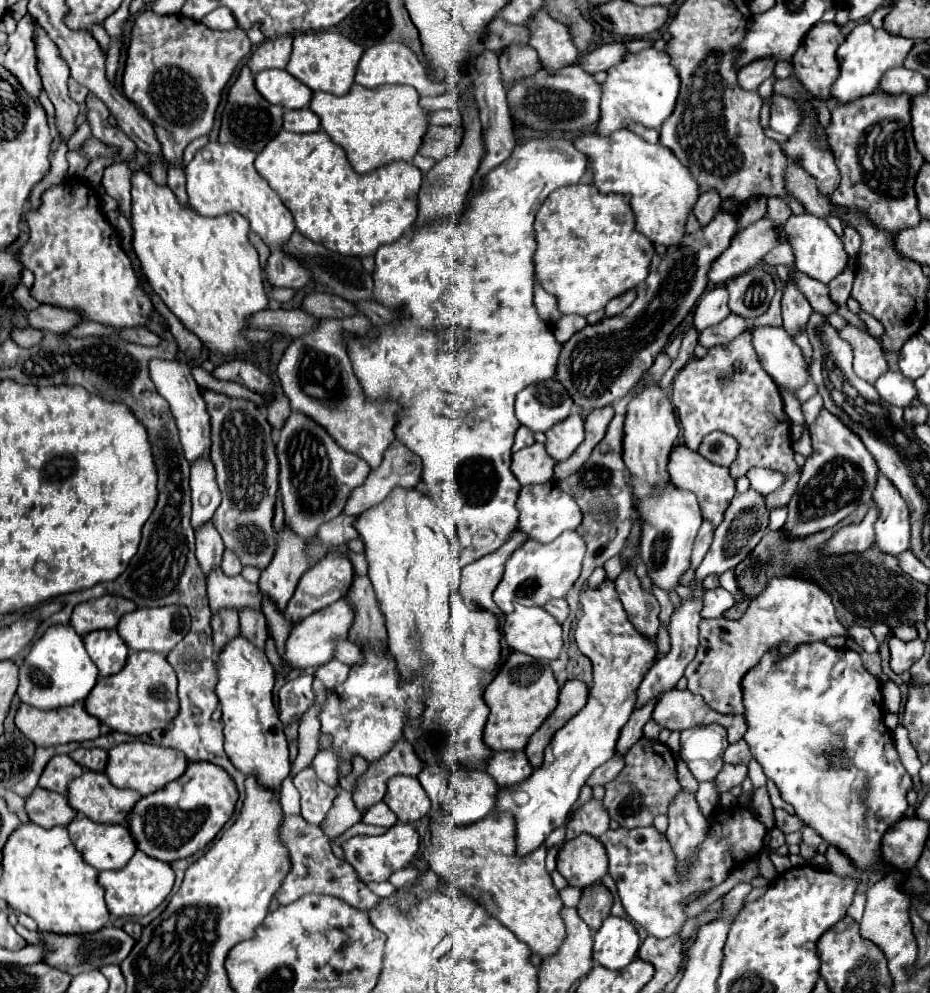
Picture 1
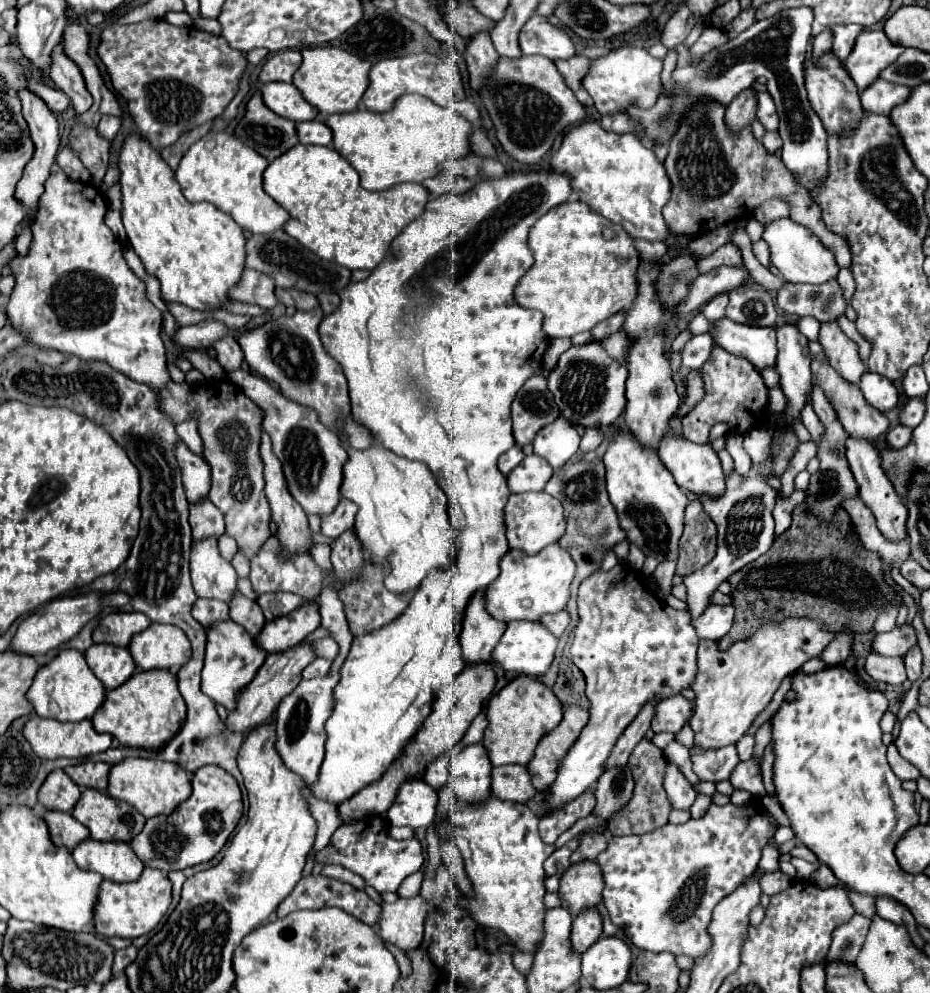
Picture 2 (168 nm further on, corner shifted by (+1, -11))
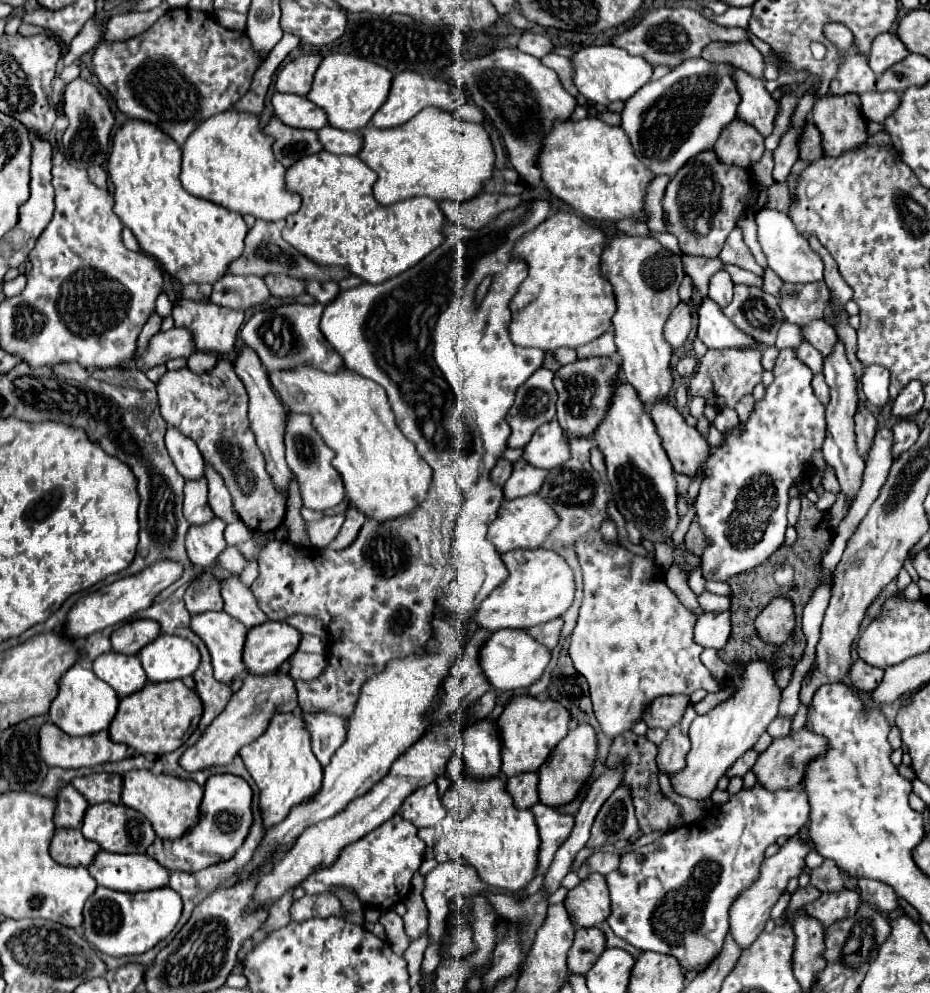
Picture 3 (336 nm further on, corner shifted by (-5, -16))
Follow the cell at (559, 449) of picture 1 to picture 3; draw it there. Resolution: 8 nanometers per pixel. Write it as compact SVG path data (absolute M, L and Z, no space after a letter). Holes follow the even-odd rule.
M557 420L543 424L533 434L533 440L529 442L529 446L525 446L523 458L529 464L545 470L557 468L571 458L569 440L563 436L563 428L557 424Z

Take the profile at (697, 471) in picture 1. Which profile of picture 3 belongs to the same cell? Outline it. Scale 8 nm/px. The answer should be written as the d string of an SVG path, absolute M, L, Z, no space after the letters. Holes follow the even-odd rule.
M659 404L651 408L651 418L657 426L657 434L663 440L663 448L677 474L685 474L695 480L699 474L707 478L707 460L711 446L693 426L689 426L673 404Z

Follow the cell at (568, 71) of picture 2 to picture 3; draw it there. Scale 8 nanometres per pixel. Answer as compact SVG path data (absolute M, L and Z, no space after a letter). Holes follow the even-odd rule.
M547 54L547 56L541 58L541 62L543 62L547 68L553 68L553 70L559 74L561 84L565 86L565 90L567 90L569 94L579 96L579 92L577 92L577 88L575 88L575 84L573 84L573 64L571 64L569 58L559 56L559 54Z

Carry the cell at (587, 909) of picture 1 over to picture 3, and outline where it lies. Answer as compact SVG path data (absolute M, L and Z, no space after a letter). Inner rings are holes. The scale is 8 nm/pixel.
M597 926L579 928L575 932L573 946L567 954L569 970L575 974L585 974L595 964L597 956L605 950L605 946L607 946L607 938Z

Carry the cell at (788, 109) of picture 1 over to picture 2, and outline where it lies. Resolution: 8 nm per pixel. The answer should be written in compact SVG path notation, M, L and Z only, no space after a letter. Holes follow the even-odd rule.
M765 91L757 93L757 119L763 123L765 131L771 131L771 125L779 125L775 103Z

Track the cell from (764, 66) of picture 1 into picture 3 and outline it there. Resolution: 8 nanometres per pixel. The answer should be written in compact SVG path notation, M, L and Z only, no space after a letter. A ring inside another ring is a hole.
M735 118L723 128L713 150L717 150L717 156L721 156L725 164L741 164L743 168L749 168L761 158L765 150L763 140L765 138L751 124Z

